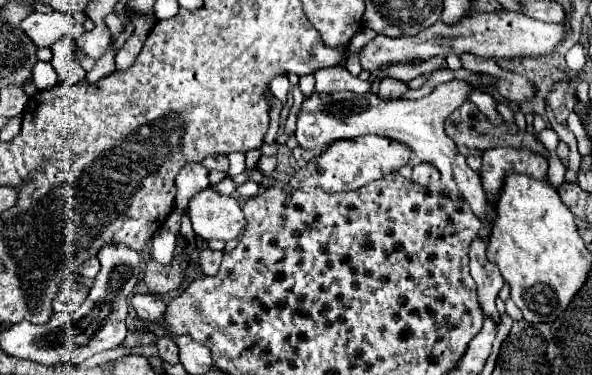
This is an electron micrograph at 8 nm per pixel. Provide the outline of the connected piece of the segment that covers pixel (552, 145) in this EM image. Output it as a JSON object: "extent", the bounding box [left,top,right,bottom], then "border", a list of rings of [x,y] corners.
{"extent":[536,127,560,153],"border":[[[546,127],[544,131],[540,131],[540,133],[536,133],[538,135],[538,139],[546,145],[546,149],[548,151],[552,151],[554,153],[554,149],[556,149],[556,145],[560,143],[560,139],[558,139],[558,135],[554,133],[554,129],[550,129],[550,127]]]}

